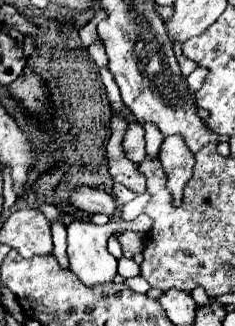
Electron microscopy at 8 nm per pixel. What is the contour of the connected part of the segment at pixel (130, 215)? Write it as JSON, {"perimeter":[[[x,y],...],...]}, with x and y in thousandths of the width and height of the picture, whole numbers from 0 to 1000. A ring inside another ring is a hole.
{"perimeter":[[[621,586],[621,592],[604,592],[604,598],[587,598],[570,617],[553,617],[553,623],[536,623],[523,629],[515,641],[515,669],[528,678],[570,678],[596,653],[604,653],[604,641],[638,623],[638,610],[647,610],[647,598]]]}

